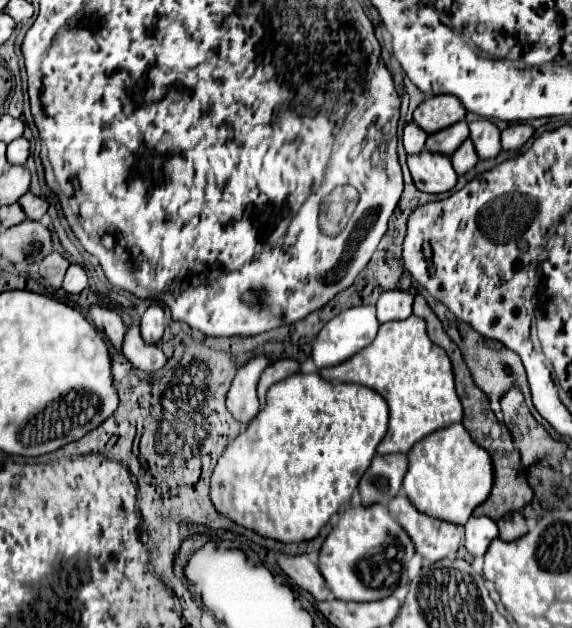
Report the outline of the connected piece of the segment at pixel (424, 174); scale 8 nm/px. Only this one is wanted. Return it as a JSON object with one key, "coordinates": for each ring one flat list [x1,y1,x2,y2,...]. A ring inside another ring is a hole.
{"coordinates":[[423,149,417,155,407,155,407,165,419,191,435,195,447,193,457,183,457,173,449,155,429,153,427,149]]}

